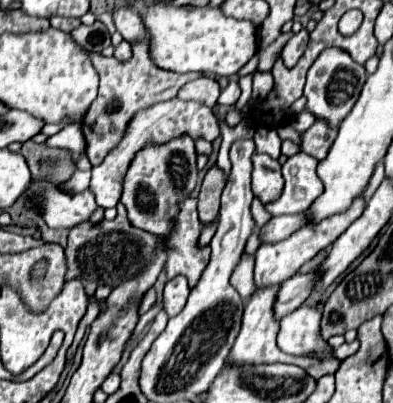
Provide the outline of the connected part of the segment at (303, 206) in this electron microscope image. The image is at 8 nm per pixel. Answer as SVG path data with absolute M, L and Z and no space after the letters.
M300 152L286 160L282 166L284 176L284 192L276 202L266 204L266 210L274 216L280 214L296 214L308 210L314 198L322 194L322 182L316 174L318 160Z

